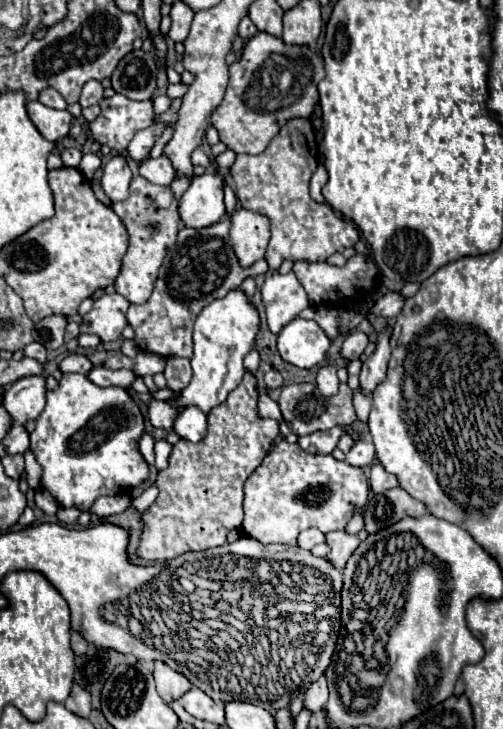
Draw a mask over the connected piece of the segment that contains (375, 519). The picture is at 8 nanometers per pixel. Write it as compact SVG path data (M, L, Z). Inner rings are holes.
M396 486L384 494L374 494L364 506L364 520L366 530L370 534L378 532L380 528L388 528L402 520L404 516L424 516L428 510L426 506L412 498L404 488Z

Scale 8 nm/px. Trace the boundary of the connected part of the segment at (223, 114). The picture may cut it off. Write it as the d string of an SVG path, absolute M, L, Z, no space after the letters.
M258 32L246 42L240 60L230 66L230 82L222 104L212 114L212 126L220 134L220 142L236 154L260 154L268 142L280 132L280 128L292 118L310 118L318 104L318 82L324 78L324 62L314 54L312 48L286 46L280 38Z

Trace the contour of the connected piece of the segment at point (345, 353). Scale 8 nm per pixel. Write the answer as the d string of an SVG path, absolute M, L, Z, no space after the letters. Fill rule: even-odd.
M352 332L352 334L348 334L346 340L344 340L344 344L342 344L342 350L340 350L344 362L356 360L356 358L364 352L366 344L368 344L368 336L366 336L366 334L362 334L362 332Z

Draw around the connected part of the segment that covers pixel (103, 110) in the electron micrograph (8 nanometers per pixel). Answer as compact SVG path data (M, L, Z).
M114 94L112 98L100 100L100 116L90 122L90 134L110 150L124 152L134 134L148 128L152 122L154 110L150 100L134 102Z

